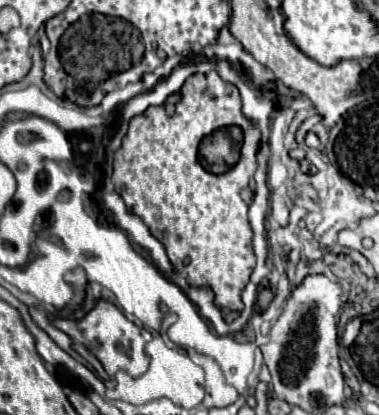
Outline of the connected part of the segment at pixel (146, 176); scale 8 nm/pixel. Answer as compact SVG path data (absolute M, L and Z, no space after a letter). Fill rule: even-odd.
M212 70L212 72L208 72L206 76L204 76L204 74L194 74L194 76L190 76L190 78L186 80L186 84L182 86L182 90L178 92L178 96L170 96L170 100L168 100L166 104L174 106L174 114L172 114L172 116L170 116L164 108L162 108L162 110L148 108L142 116L134 116L134 118L130 120L128 134L124 136L124 142L122 142L122 146L120 146L120 150L116 152L116 158L114 158L114 174L112 174L112 182L114 182L116 192L122 196L122 200L124 200L124 204L126 204L128 212L136 214L136 216L138 216L138 218L140 218L140 220L142 220L142 222L150 228L150 234L152 234L156 240L160 240L160 242L164 244L166 254L168 254L168 258L170 258L170 262L172 262L172 266L174 266L174 270L176 270L180 276L184 276L184 278L188 280L188 284L190 284L190 286L194 286L194 288L202 288L202 286L210 288L210 290L214 292L214 304L216 304L216 306L218 306L224 314L236 316L236 314L240 314L240 312L242 312L242 308L244 308L240 294L242 294L244 286L248 284L250 274L252 274L254 264L256 264L256 258L254 258L254 252L252 252L252 228L248 220L249 204L251 204L252 201L243 200L242 198L247 197L242 196L242 192L249 189L253 194L256 188L254 174L256 171L256 152L258 152L260 136L258 136L258 130L254 128L254 124L250 124L250 122L242 116L238 90L236 90L232 84L224 84L224 82L218 78L218 72L214 72L214 70ZM224 126L240 126L240 128L242 128L242 132L244 132L242 156L240 156L238 164L236 164L230 172L226 172L226 174L218 174L218 176L216 176L216 174L210 174L210 172L206 172L206 170L202 170L202 168L200 168L200 162L198 162L198 144L200 144L202 136L212 134L214 130L224 128Z

